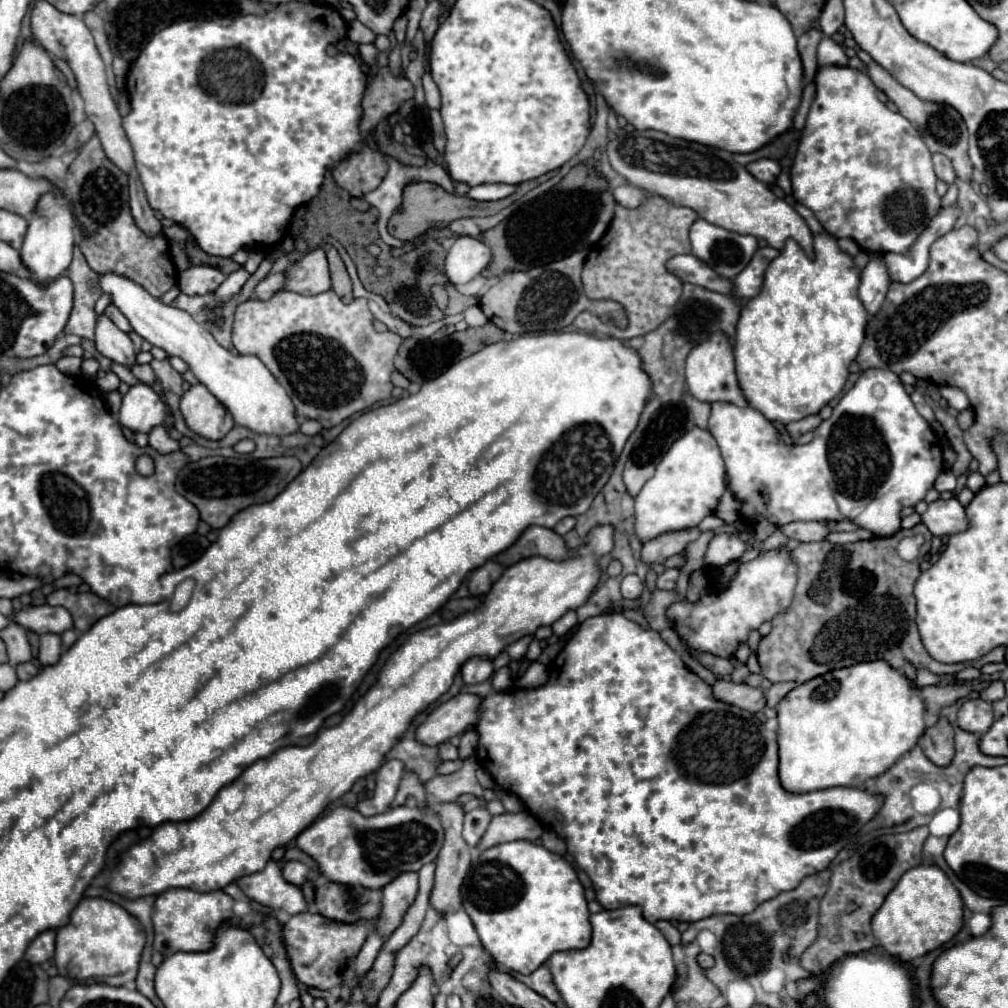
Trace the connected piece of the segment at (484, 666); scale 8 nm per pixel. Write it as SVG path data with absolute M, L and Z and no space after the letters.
M470 658L460 674L462 674L462 680L464 684L478 684L478 682L484 682L492 676L492 662L490 660L482 660L482 658Z

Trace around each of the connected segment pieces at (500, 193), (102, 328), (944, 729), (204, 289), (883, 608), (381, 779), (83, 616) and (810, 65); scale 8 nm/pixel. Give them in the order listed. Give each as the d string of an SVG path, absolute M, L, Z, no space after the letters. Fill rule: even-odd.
M480 184L468 190L468 198L472 200L500 200L510 196L516 190L516 186L510 184Z
M100 314L96 318L96 348L112 362L124 366L136 364L136 352L132 340L128 338L128 334L118 330L118 326L106 314Z
M938 718L934 726L926 728L918 744L934 764L948 766L954 758L954 724L948 718Z
M192 266L184 270L178 278L180 290L184 294L212 294L224 282L224 274L212 266Z
M924 524L912 530L900 530L890 538L872 538L854 544L830 544L830 542L810 542L798 544L790 554L792 562L798 566L798 582L792 598L792 606L786 612L772 618L772 630L768 636L760 638L758 662L762 676L770 682L794 680L798 684L822 676L830 670L848 668L860 662L886 660L892 668L900 670L910 662L916 670L918 666L930 670L932 674L956 674L968 666L982 668L988 662L1002 662L1006 648L984 654L972 662L942 664L936 662L922 644L916 628L916 598L914 582L920 576L922 556L914 562L904 562L896 546L904 536L924 534L926 544L922 546L922 556L930 550L932 534ZM890 560L904 562L904 570L890 566Z
M386 760L378 774L376 774L376 788L374 788L374 796L370 800L362 800L358 802L358 810L364 816L374 816L374 814L382 814L394 800L398 784L402 780L404 774L404 762L400 760Z
M54 590L48 596L50 606L64 606L72 618L74 618L74 628L78 632L86 632L92 624L96 624L102 616L110 614L114 606L108 608L108 602L98 598L92 592L86 594L70 594L68 590Z
M810 28L798 36L798 50L800 50L802 64L804 64L804 84L808 84L818 70L816 48L818 48L820 38L822 38L822 32L816 28Z

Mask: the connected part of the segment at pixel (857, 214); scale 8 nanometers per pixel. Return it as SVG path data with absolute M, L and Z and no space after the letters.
M824 66L816 74L816 86L818 86L816 100L808 112L806 128L800 138L800 144L798 144L798 150L794 156L794 164L792 164L794 198L814 212L814 216L826 228L828 234L832 234L836 238L852 238L868 254L886 254L886 252L904 254L904 250L908 250L908 246L912 246L912 242L916 242L916 238L924 232L924 226L928 226L928 222L936 216L936 210L940 210L940 206L942 206L940 196L936 194L936 180L938 178L932 170L932 156L930 156L926 144L922 142L918 130L902 114L892 112L884 102L878 100L876 86L872 84L872 80L864 72L860 72L856 68L848 68L848 66L846 68L844 66Z

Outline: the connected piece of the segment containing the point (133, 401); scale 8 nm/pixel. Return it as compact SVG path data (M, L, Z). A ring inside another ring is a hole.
M134 384L122 398L122 408L118 414L120 424L132 432L150 432L154 426L162 424L166 416L166 406L148 384Z

